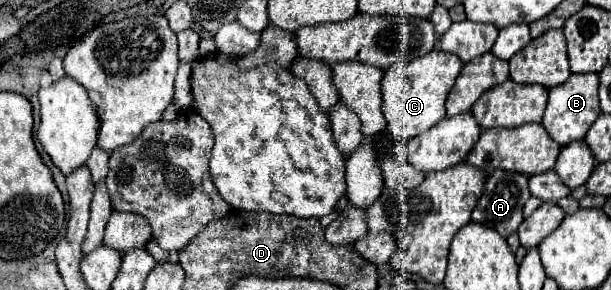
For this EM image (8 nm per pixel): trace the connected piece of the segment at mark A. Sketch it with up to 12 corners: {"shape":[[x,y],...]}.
{"shape":[[494,170],[472,222],[508,238],[524,220],[528,176]]}

